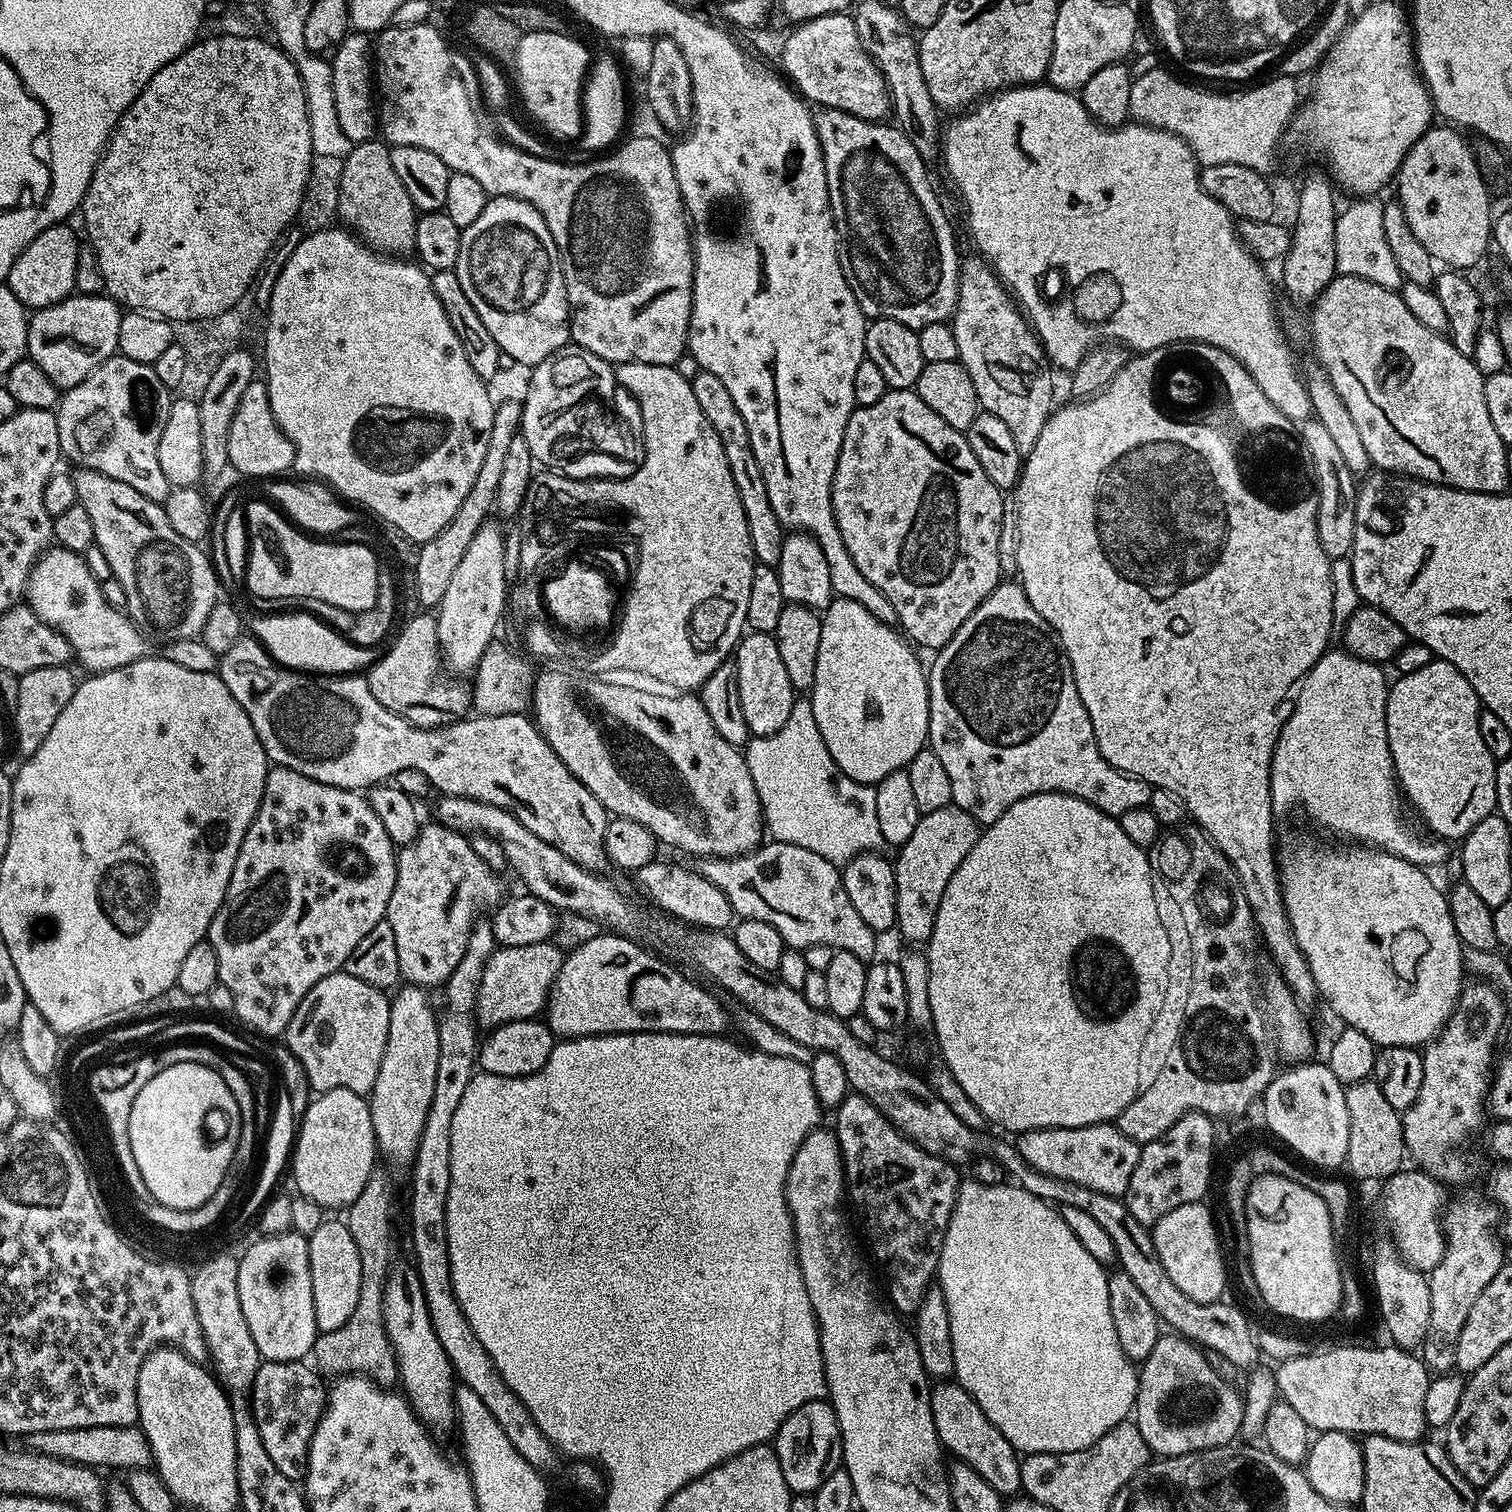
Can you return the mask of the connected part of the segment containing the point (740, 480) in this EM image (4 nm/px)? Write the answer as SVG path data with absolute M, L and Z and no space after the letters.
M702 370L698 378L691 382L694 399L698 401L702 414L706 414L706 422L714 426L714 434L718 434L718 442L722 442L722 450L730 466L734 486L738 486L738 498L742 498L742 510L746 514L746 526L750 530L753 557L761 564L774 566L778 558L782 558L782 542L786 530L778 522L774 506L770 506L770 498L766 495L766 482L762 482L762 470L758 470L758 458L754 458L754 446L750 446L750 434L746 434L746 422L742 422L742 414L738 414L734 398L730 398L726 385L715 374Z

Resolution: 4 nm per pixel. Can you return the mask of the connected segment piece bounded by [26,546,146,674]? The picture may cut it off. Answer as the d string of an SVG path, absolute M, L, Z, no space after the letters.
M52 546L43 552L36 565L32 567L26 589L27 607L32 608L34 614L38 614L38 618L42 618L42 622L46 622L54 630L58 630L58 634L62 634L62 638L66 638L66 642L70 642L75 663L78 662L82 667L89 668L87 671L92 674L121 668L145 655L145 633L132 623L131 616L106 602L100 586L101 581L96 580L94 574L90 574L90 566L84 561L81 553Z

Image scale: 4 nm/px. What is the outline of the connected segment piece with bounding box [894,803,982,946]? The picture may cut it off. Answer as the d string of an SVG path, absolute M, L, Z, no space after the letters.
M950 803L942 806L942 810L923 813L918 826L914 826L914 834L899 845L897 852L900 853L894 856L896 928L912 943L909 945L927 945L950 877L958 866L962 866L962 858L974 850L974 842L978 842L981 831L982 826L973 816L966 814L966 810L957 804Z

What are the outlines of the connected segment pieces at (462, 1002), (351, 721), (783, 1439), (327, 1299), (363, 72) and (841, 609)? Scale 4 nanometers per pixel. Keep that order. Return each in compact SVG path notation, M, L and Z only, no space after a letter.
M477 919L470 930L462 962L454 966L454 974L450 974L450 978L442 986L444 1012L442 1008L438 1016L438 1078L434 1078L434 1098L430 1098L430 1114L426 1114L426 1126L422 1126L422 1138L410 1165L412 1189L408 1192L408 1236L412 1239L411 1259L420 1279L422 1294L426 1298L426 1310L430 1314L434 1334L438 1334L438 1342L442 1342L446 1358L450 1358L457 1381L463 1387L474 1390L474 1394L478 1394L478 1398L486 1402L486 1410L494 1414L494 1422L502 1426L502 1434L510 1438L514 1450L518 1450L518 1454L522 1454L522 1458L526 1458L526 1462L530 1462L530 1466L534 1466L537 1472L549 1474L559 1466L561 1453L546 1438L546 1434L542 1434L538 1422L534 1422L530 1410L526 1410L518 1394L510 1390L510 1386L494 1366L486 1346L478 1342L478 1334L474 1334L454 1294L450 1250L446 1238L446 1198L450 1194L450 1122L454 1122L458 1102L462 1102L462 1094L466 1094L466 1086L478 1068L481 1037L476 1036L476 995L482 982L482 970L486 970L486 962L490 962L497 947L491 923L487 919Z
M255 638L236 640L219 657L218 674L222 678L222 682L226 682L226 690L230 690L230 694L234 694L234 698L238 698L238 706L242 706L242 710L246 710L246 714L250 714L250 722L254 722L258 742L262 742L268 759L273 765L298 770L298 774L306 774L306 778L314 778L314 782L322 782L326 786L338 786L353 790L367 790L373 784L391 781L398 774L398 770L419 770L421 774L426 774L426 778L430 778L433 789L437 793L481 800L483 804L498 806L502 810L514 814L514 818L518 818L518 822L522 822L522 826L526 826L526 830L538 834L538 838L542 838L542 842L550 842L550 846L562 850L562 854L566 854L566 858L570 858L570 862L578 862L578 866L589 868L591 872L600 872L609 867L608 855L604 849L604 835L610 819L609 813L604 811L602 802L598 802L598 798L594 798L594 794L590 794L590 790L586 790L586 786L582 786L582 782L578 782L578 778L574 778L574 774L570 774L570 770L566 770L562 758L558 758L558 754L554 754L554 750L548 745L546 738L536 729L535 723L524 712L498 714L497 716L476 714L471 718L455 720L454 723L446 724L443 728L415 728L413 724L406 722L406 718L386 710L386 706L382 706L382 702L378 702L378 698L374 698L368 681L363 675L316 675L285 667L273 660L260 641Z
M827 1399L808 1400L776 1432L776 1457L782 1466L782 1478L793 1494L814 1494L836 1468L841 1467L840 1427Z
M326 1218L307 1238L316 1331L338 1330L338 1326L344 1325L346 1318L354 1314L354 1306L358 1306L358 1290L362 1290L362 1261L358 1258L358 1246L343 1219Z
M352 32L345 36L333 51L330 86L336 106L338 124L352 143L368 141L375 137L378 126L374 106L374 62L372 42L365 33Z
M833 599L832 605L823 609L820 625L822 626L822 638L818 642L818 662L814 666L814 686L810 689L814 722L818 722L818 730L822 730L822 738L830 750L830 758L834 758L834 762L842 770L842 774L854 778L854 782L875 786L880 783L882 778L886 778L886 774L894 774L907 769L914 754L921 752L927 745L930 698L928 697L928 674L925 665L920 665L920 660L916 657L917 649L893 625L874 618L874 614L870 614L870 610L866 610L866 606L858 606L858 602L853 600Z

